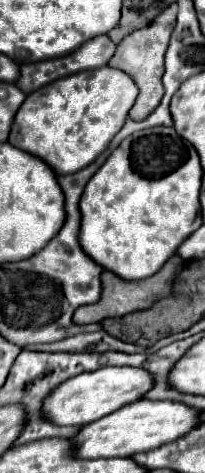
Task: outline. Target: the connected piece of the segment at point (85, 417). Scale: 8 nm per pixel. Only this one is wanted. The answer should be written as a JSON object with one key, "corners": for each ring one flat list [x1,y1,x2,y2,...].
{"corners":[[113,366,113,368,101,368,85,374,77,374,63,384,59,384,53,392,49,392,43,400,41,412,47,422,57,426,81,426,89,424,93,420,99,420,101,416,107,416,115,412,117,408,141,400,141,396,153,386,153,378,149,372,141,368,131,366]]}

